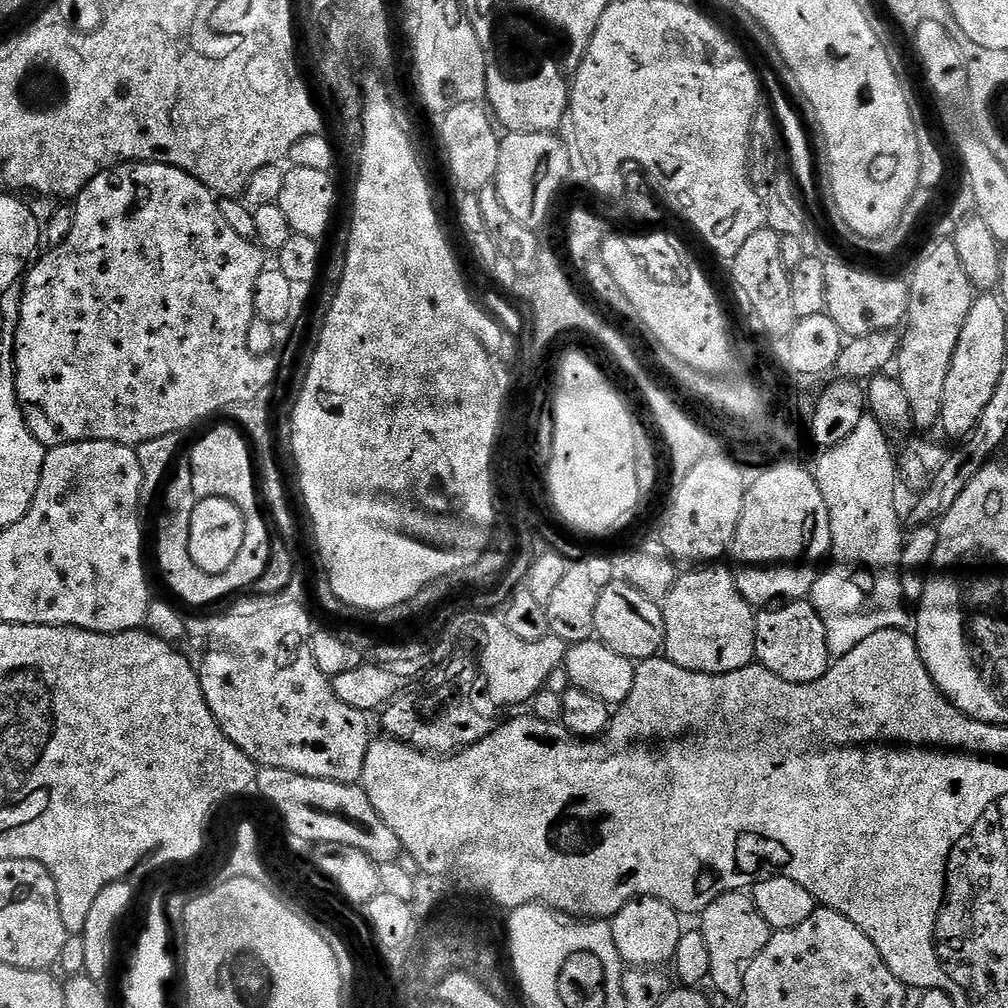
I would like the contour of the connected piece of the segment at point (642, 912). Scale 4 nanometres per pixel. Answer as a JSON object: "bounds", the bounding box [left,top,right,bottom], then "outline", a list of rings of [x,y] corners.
{"bounds":[610,896,682,969],"outline":[[[638,896],[626,906],[622,906],[622,910],[618,910],[618,914],[611,917],[610,920],[614,934],[614,946],[618,946],[618,954],[621,960],[633,969],[659,969],[664,966],[664,963],[667,962],[668,964],[678,950],[678,938],[682,931],[680,920],[682,920],[681,913],[675,912],[669,904],[658,898]]]}

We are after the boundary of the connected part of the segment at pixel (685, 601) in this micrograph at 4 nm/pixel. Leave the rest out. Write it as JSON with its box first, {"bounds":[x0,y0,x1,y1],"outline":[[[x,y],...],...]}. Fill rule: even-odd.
{"bounds":[662,566,756,676],"outline":[[[700,566],[677,575],[670,594],[662,602],[664,609],[663,655],[682,670],[694,670],[711,676],[742,670],[756,660],[756,612],[753,605],[742,598],[736,585],[733,569],[724,566]]]}

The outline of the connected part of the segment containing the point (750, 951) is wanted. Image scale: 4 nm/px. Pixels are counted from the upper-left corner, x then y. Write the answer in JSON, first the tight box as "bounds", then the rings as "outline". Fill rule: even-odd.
{"bounds":[698,891,773,997],"outline":[[[747,891],[727,892],[718,897],[699,917],[698,931],[706,938],[710,949],[710,984],[713,984],[724,996],[743,997],[744,969],[766,946],[773,931],[766,918],[758,914],[751,895]]]}

